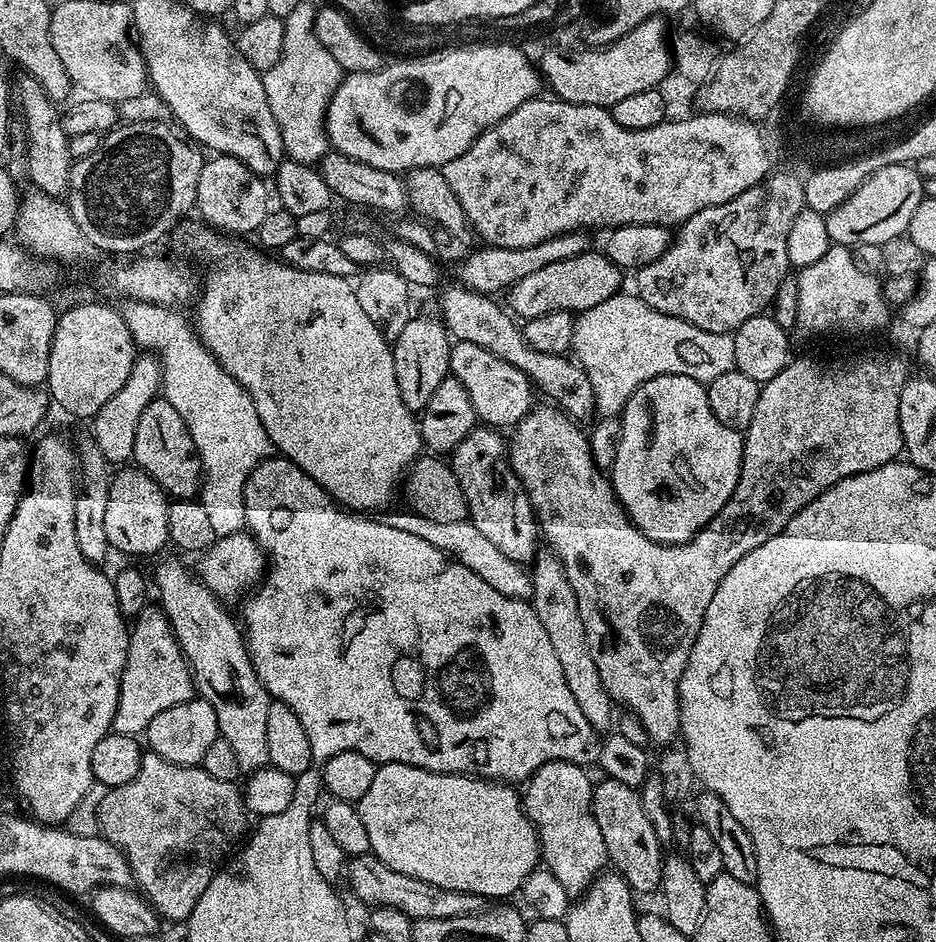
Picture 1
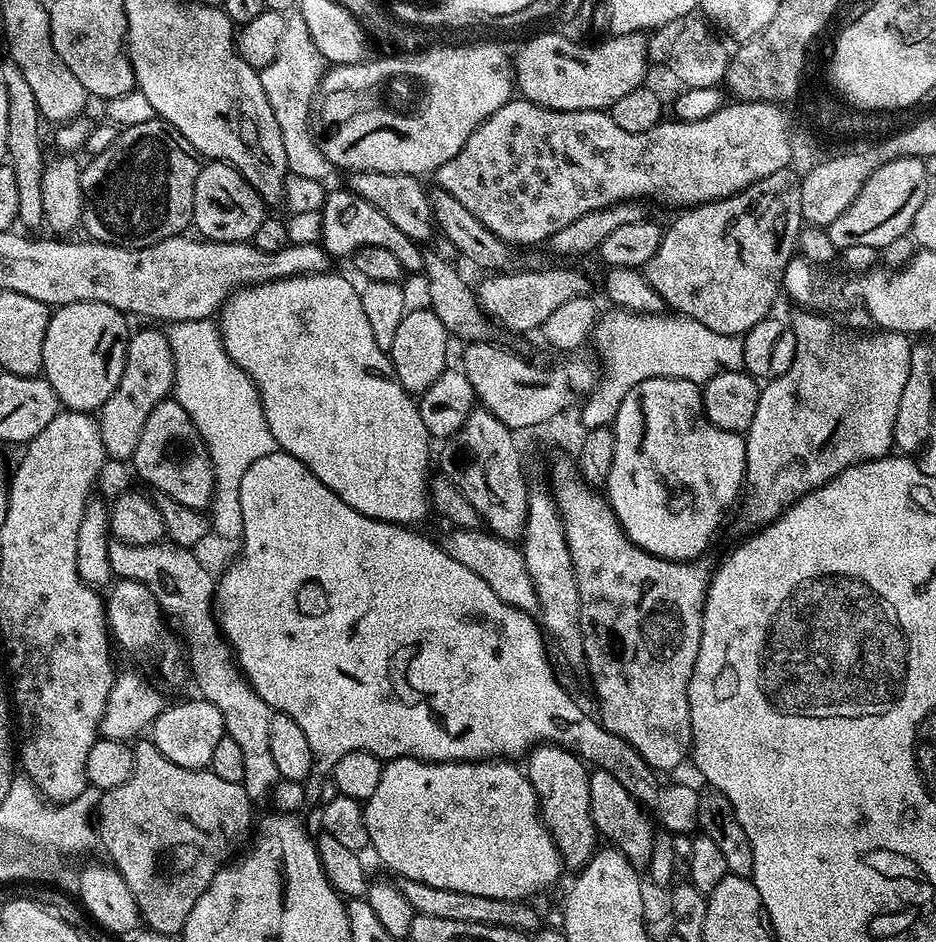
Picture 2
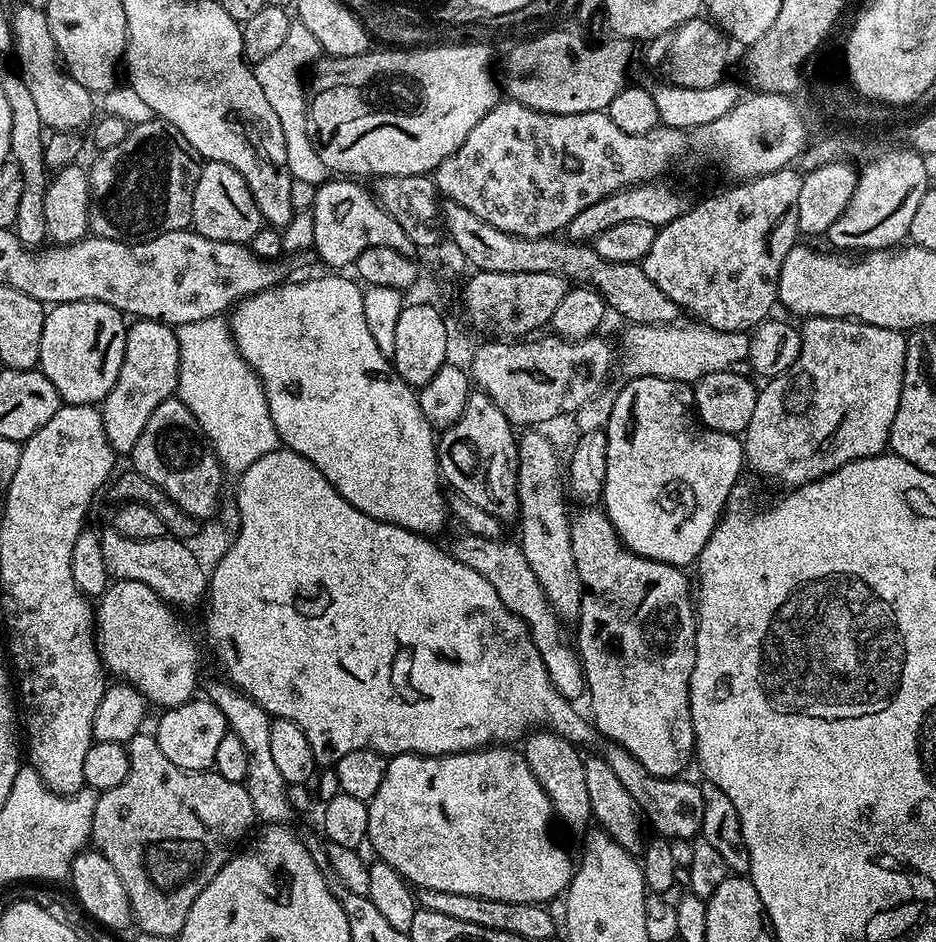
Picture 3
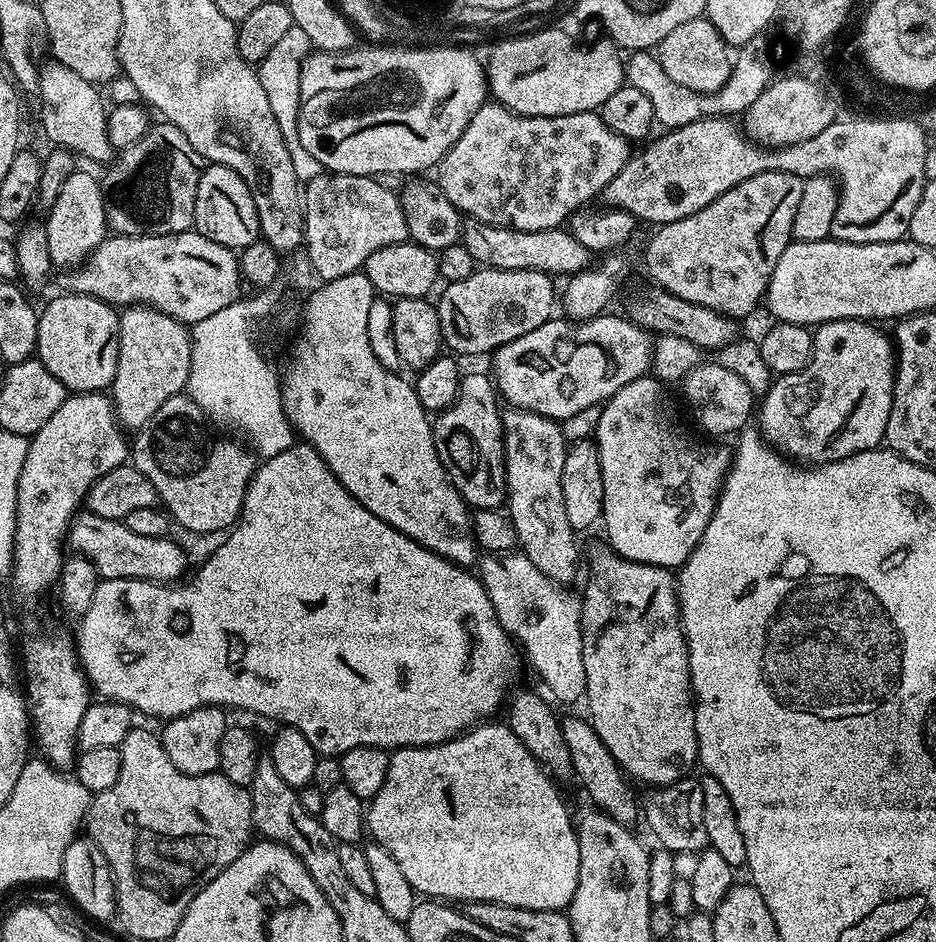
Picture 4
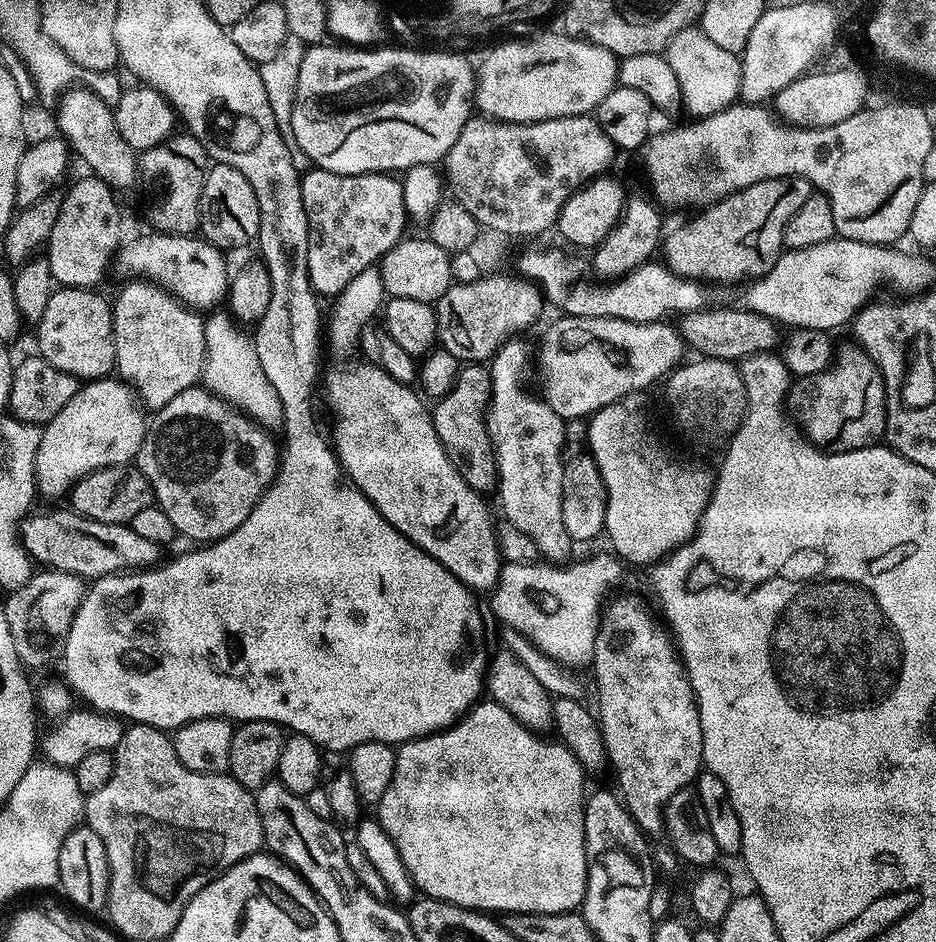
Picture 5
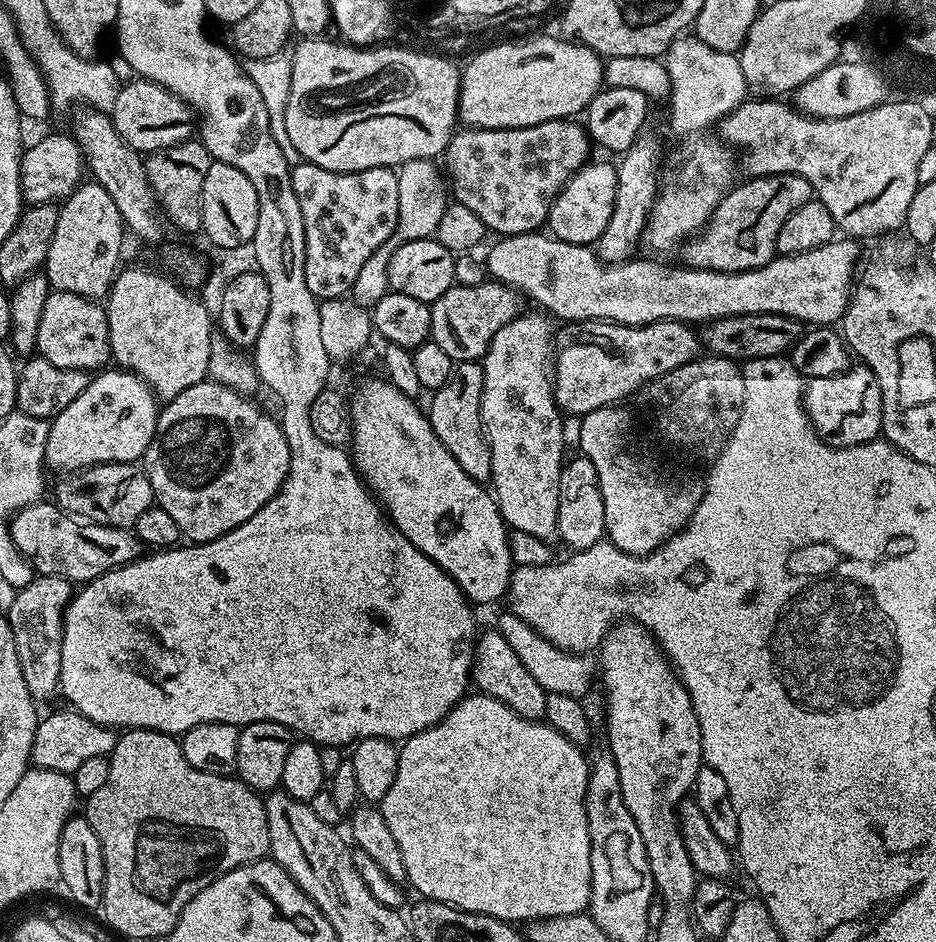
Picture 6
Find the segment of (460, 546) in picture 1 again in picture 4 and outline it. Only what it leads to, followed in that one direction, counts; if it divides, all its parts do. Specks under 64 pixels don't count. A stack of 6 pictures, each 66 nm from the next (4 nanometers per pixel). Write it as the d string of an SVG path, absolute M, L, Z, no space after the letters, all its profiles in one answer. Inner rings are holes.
M519 550L481 555L478 560L478 575L504 628L514 637L515 643L522 649L527 663L529 660L533 670L544 679L545 686L564 704L572 704L576 699L581 699L581 597L577 593L575 596L571 592L573 590L571 587L556 584L550 578L546 578L546 574L542 574L542 570L538 570L538 566L534 566L534 562L530 562L530 558L526 558Z

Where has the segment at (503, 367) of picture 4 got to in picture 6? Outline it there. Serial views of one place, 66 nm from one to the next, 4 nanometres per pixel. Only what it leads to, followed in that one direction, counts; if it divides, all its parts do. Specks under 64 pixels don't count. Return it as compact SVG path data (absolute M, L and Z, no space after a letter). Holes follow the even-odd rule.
M586 320L583 322L572 322L567 325L568 328L564 333L559 333L558 347L554 352L554 395L556 397L556 406L560 409L561 413L571 414L574 416L584 417L587 412L593 412L599 408L607 408L620 402L623 396L628 396L631 392L636 392L643 389L645 386L657 380L659 376L665 376L668 372L678 370L678 366L689 364L691 360L697 359L702 352L702 340L698 335L695 327L689 326L683 320L659 320L653 324L643 324L637 328L632 328L629 324L613 324L606 320Z

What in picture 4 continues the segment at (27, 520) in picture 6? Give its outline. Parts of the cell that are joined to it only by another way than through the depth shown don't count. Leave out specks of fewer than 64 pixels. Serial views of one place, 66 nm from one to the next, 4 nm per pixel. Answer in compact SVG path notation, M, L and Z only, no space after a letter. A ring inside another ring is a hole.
M81 510L72 517L66 544L75 555L86 557L95 566L96 573L106 580L176 582L189 571L187 554L172 538L146 538L143 534L134 534L134 530L127 528L123 519L102 518L87 510Z

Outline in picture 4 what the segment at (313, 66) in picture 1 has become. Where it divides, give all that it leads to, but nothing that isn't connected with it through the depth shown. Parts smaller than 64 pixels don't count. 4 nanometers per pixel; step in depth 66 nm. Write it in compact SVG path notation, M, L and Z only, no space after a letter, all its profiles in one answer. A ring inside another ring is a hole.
M294 26L286 30L286 35L274 45L274 50L270 50L270 54L266 54L266 58L258 66L262 90L266 90L266 99L270 102L270 111L274 113L274 122L278 122L278 130L282 130L282 142L286 142L286 150L290 150L290 162L294 162L294 174L301 182L307 182L322 175L318 158L314 158L298 138L300 75L302 66L312 51L310 38L306 38L306 33L301 28Z

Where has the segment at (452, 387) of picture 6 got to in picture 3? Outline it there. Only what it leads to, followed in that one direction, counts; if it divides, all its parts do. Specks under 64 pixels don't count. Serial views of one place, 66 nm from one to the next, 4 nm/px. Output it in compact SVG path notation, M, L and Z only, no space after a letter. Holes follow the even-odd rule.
M469 391L466 410L462 410L462 418L450 427L443 429L436 440L436 460L440 463L440 475L452 487L457 496L474 502L486 510L495 520L515 521L520 515L520 495L518 494L518 478L516 477L517 433L494 406L485 392Z

